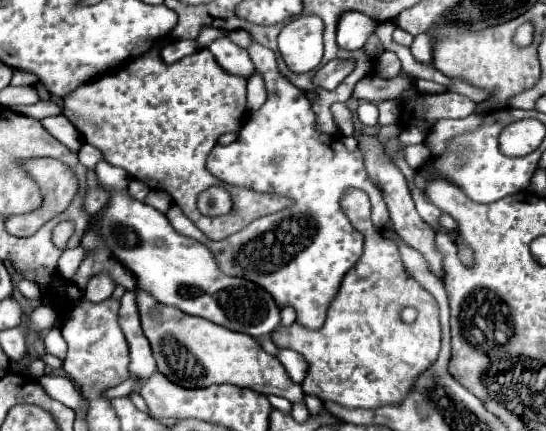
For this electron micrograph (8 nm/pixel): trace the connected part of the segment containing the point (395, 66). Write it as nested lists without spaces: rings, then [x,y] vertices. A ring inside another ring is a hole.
[[[384,51],[377,59],[375,73],[383,78],[392,78],[401,71],[401,62],[393,51]]]

